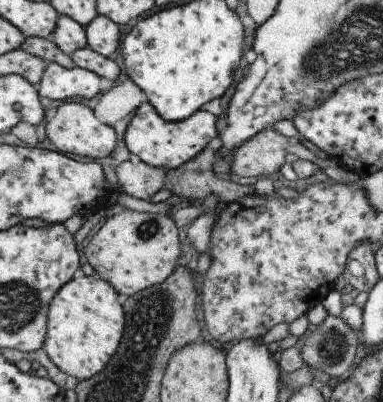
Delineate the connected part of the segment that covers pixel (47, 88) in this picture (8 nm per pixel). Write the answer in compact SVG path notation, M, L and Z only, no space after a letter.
M50 62L46 64L36 88L39 97L54 101L66 101L74 97L92 99L100 93L100 77L84 68L72 66L68 69Z

